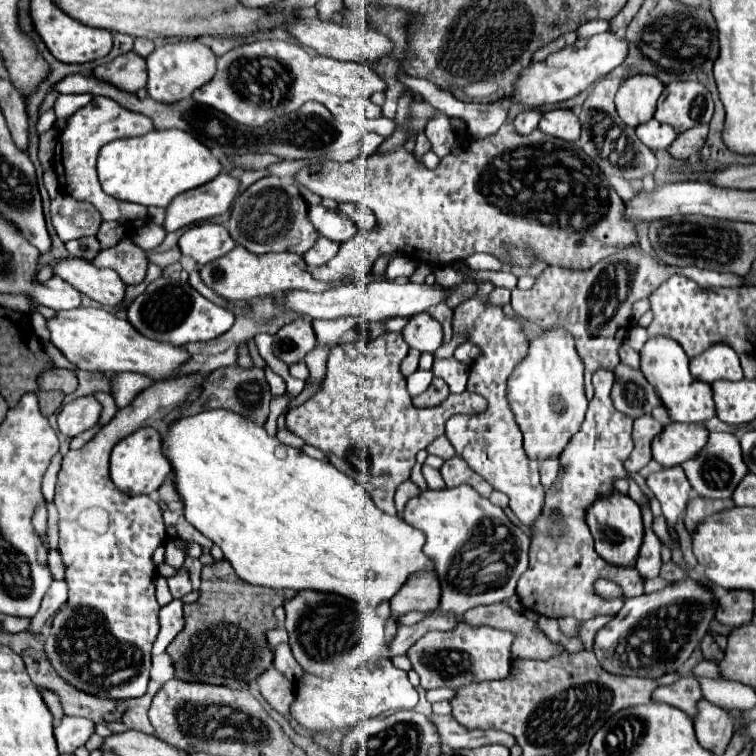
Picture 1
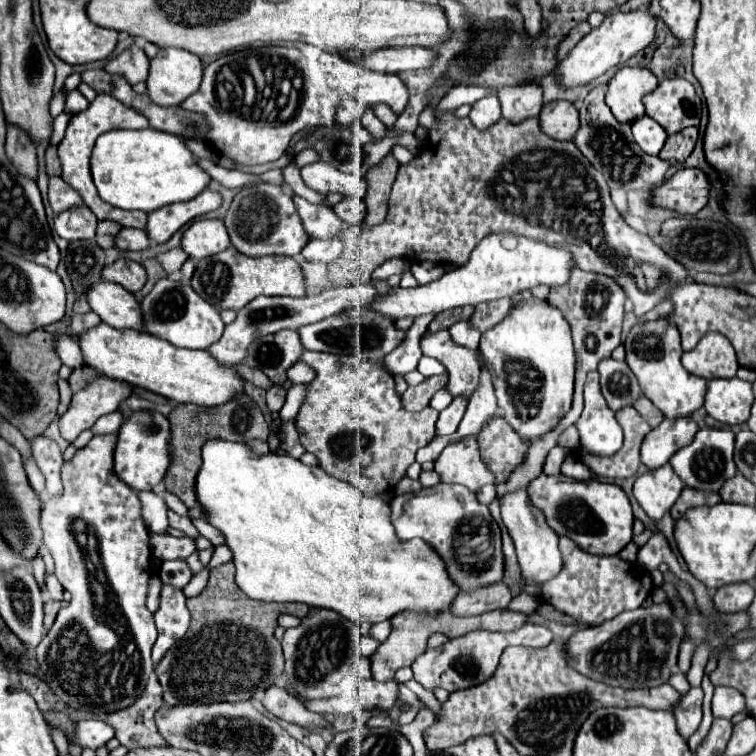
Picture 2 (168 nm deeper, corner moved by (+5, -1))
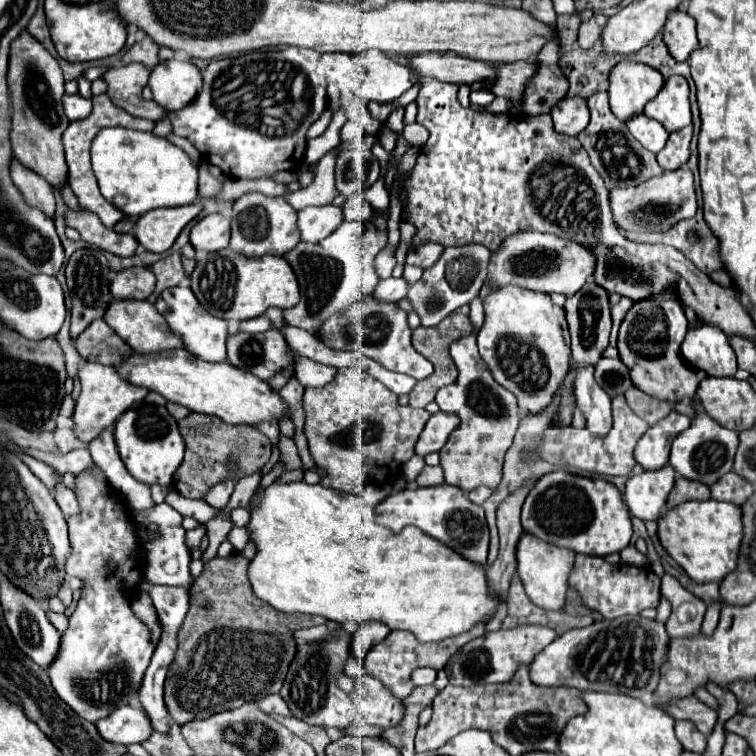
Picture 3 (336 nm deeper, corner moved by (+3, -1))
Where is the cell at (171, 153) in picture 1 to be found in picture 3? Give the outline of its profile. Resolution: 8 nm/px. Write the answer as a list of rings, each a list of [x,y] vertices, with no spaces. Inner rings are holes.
[[[101,129],[93,139],[91,163],[101,195],[131,217],[157,207],[179,207],[193,203],[199,193],[199,169],[189,155],[167,137],[135,129]]]

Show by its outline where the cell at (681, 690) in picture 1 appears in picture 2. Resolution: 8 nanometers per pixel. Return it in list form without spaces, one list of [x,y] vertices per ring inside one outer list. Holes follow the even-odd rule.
[[[695,687],[681,697],[681,701],[673,711],[677,719],[677,731],[685,739],[689,739],[701,723],[701,701],[703,701],[703,689]]]

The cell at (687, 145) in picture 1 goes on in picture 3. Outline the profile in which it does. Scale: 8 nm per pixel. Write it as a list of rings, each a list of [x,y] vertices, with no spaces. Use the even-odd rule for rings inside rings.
[[[691,125],[669,135],[667,145],[661,149],[661,153],[657,153],[657,161],[659,161],[659,165],[663,169],[673,171],[673,169],[683,167],[687,163],[691,135],[693,135],[693,127]]]

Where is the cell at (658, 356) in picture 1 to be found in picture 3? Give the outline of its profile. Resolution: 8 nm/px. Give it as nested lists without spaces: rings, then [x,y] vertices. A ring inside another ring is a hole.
[[[669,291],[669,295],[661,295],[661,299],[643,299],[641,303],[635,303],[631,307],[621,323],[617,349],[637,389],[671,405],[695,397],[695,391],[705,375],[703,371],[691,369],[689,363],[685,363],[685,359],[681,357],[679,347],[685,335],[687,317],[683,313],[681,301],[673,299],[673,291]]]

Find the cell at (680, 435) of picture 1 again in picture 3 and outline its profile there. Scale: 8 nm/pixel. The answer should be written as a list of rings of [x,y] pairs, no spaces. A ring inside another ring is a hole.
[[[671,411],[669,417],[649,427],[647,433],[637,441],[635,461],[649,471],[665,467],[673,439],[687,427],[689,427],[689,419],[677,411]]]

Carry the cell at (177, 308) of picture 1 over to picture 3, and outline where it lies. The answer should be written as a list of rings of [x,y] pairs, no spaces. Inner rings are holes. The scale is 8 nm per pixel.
[[[169,287],[165,289],[157,301],[155,301],[157,311],[165,317],[167,325],[171,331],[181,339],[183,347],[193,353],[195,357],[201,357],[203,361],[225,361],[227,351],[225,351],[225,341],[227,341],[227,321],[213,317],[209,311],[197,303],[193,291],[189,287]]]

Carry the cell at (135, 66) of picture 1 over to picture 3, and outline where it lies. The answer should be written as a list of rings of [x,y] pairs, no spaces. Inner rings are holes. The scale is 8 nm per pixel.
[[[143,37],[141,41],[137,41],[121,59],[123,65],[127,63],[141,63],[145,65],[147,69],[153,69],[157,63],[159,63],[159,57],[157,57],[157,51],[159,51],[159,45],[153,43],[149,37]]]

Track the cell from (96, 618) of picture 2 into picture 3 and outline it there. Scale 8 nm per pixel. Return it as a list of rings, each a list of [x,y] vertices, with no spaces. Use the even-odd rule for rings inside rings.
[[[97,465],[75,477],[75,495],[79,501],[79,513],[67,517],[71,553],[65,561],[65,575],[79,577],[83,581],[83,587],[81,599],[73,615],[69,617],[69,627],[61,635],[59,651],[49,663],[47,673],[57,695],[83,719],[97,723],[115,709],[129,705],[139,695],[143,675],[155,651],[155,643],[151,639],[149,627],[131,609],[131,595],[139,589],[139,583],[145,573],[145,561],[141,555],[143,541],[139,539],[139,529],[131,517],[125,499],[115,493],[115,489],[107,483],[105,473]]]

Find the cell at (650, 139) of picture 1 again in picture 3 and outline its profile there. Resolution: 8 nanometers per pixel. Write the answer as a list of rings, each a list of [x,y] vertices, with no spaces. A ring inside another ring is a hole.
[[[639,115],[639,117],[629,119],[627,121],[627,129],[651,153],[659,153],[665,147],[667,137],[669,137],[669,133],[665,131],[665,127],[659,121],[649,119],[645,115]]]

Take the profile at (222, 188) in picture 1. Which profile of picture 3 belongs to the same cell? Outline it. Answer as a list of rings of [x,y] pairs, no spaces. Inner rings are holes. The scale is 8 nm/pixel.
[[[201,201],[181,207],[151,209],[135,223],[135,237],[141,245],[147,247],[147,251],[163,253],[175,243],[181,229],[201,213],[201,209]]]

